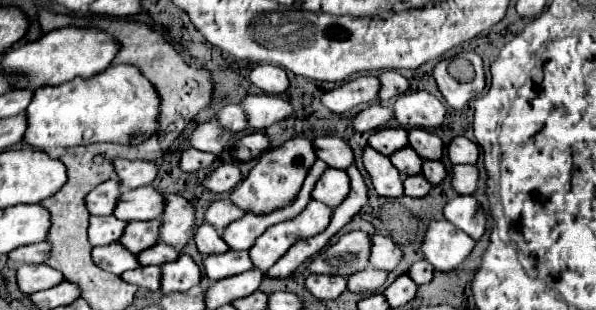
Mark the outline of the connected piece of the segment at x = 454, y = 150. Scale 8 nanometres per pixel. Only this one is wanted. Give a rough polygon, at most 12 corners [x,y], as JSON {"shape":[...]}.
{"shape":[[467,137],[449,143],[451,163],[477,163],[479,147]]}

